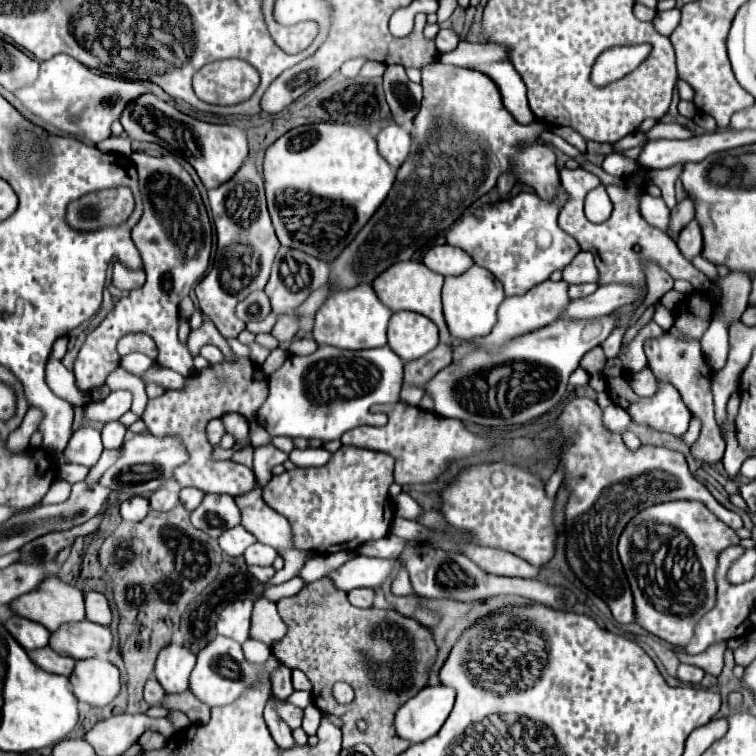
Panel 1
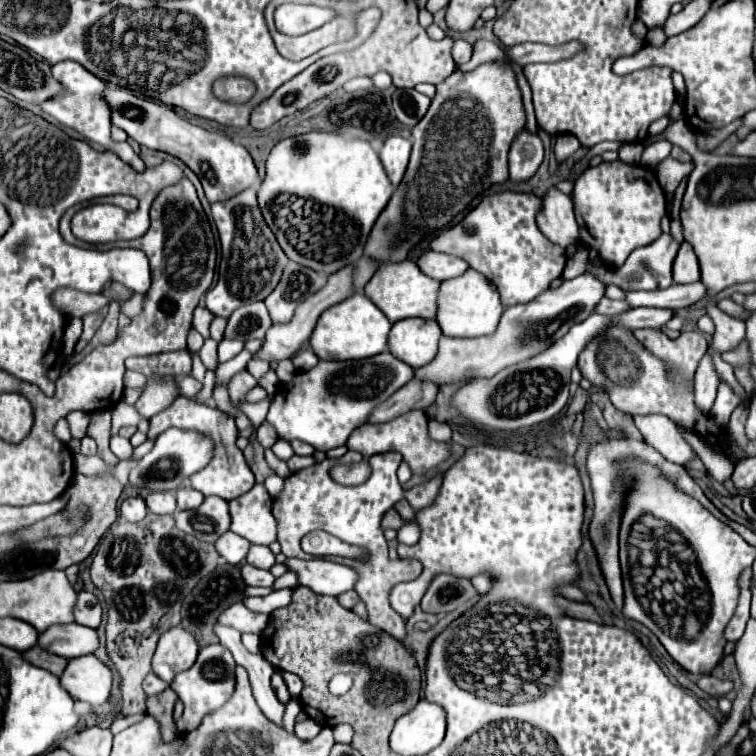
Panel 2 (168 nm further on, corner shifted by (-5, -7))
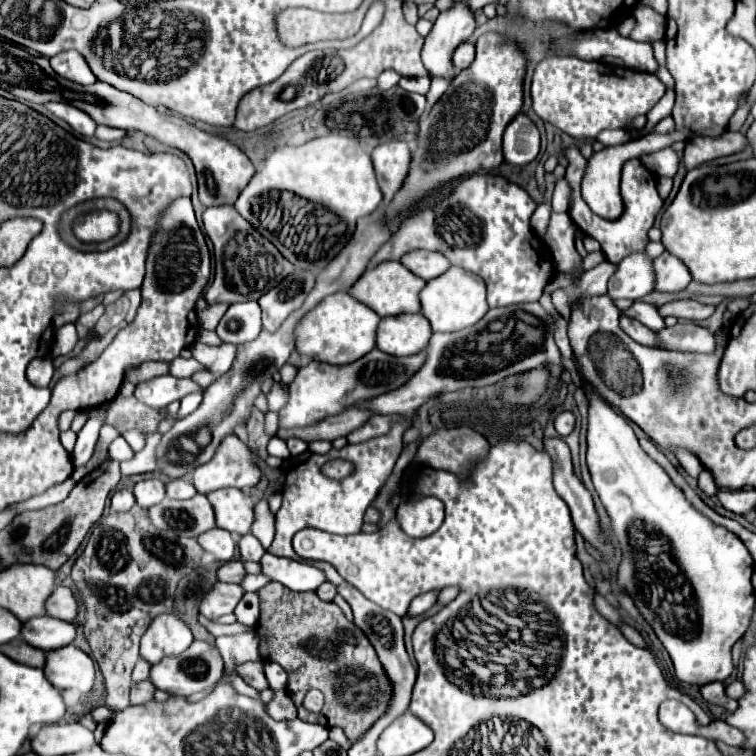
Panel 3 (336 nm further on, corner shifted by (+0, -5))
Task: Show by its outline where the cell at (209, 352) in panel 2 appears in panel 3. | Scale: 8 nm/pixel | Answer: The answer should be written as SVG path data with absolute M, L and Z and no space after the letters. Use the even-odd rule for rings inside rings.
M249 300L229 306L215 332L221 338L221 342L231 342L231 344L251 342L261 332L259 304L255 300Z

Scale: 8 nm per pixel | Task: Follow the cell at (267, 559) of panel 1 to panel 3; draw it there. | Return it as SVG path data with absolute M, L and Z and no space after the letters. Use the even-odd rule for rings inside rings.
M245 534L239 540L239 550L241 550L241 558L243 560L251 560L251 562L261 562L261 556L265 554L261 542L253 536L253 534Z

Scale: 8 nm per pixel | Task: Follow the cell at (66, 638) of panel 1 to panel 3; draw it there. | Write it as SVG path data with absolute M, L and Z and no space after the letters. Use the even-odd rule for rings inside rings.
M45 616L45 618L33 618L31 622L25 622L21 636L31 646L49 652L71 644L77 636L77 628L71 622Z

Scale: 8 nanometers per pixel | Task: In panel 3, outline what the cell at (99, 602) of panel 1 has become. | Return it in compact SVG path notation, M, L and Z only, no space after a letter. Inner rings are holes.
M57 586L57 590L53 590L53 594L49 596L49 602L45 606L49 610L49 616L65 620L65 622L73 622L77 618L77 614L79 614L77 598L65 586Z

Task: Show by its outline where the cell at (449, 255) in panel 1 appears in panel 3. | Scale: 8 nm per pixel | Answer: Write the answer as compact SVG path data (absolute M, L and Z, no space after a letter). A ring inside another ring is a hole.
M413 250L405 254L405 258L401 258L401 264L413 270L413 274L417 274L423 280L437 278L451 268L451 262L443 254L429 250Z

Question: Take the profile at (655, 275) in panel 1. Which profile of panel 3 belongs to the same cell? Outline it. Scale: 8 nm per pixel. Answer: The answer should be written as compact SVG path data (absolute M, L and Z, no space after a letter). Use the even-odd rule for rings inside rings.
M645 252L629 254L617 264L617 272L609 278L611 298L631 298L639 300L655 290L655 270L653 258Z

